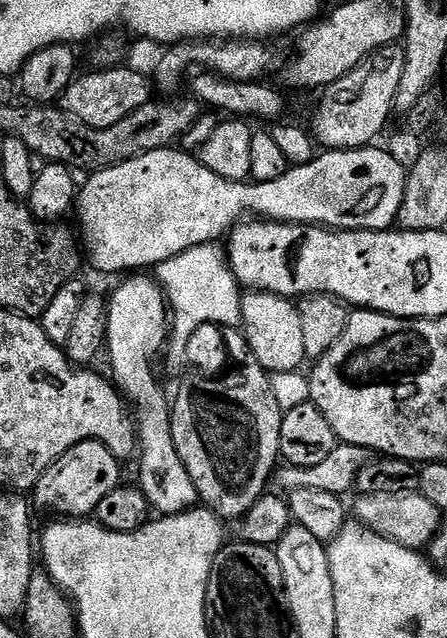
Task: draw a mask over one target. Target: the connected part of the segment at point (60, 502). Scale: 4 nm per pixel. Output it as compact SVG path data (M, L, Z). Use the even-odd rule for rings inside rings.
M81 442L71 448L43 476L33 487L31 498L38 502L45 510L50 510L53 516L64 516L69 520L81 520L92 515L97 509L99 500L107 496L116 486L122 485L121 466L112 452L101 442Z

